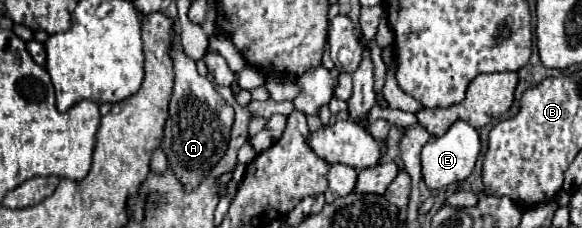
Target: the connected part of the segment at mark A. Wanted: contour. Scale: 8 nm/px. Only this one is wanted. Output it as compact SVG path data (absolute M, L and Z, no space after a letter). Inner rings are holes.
M178 46L172 48L174 58L174 94L170 100L170 116L164 128L162 150L168 158L168 166L186 192L194 190L202 180L208 178L210 170L222 160L230 128L234 122L234 108L214 90L208 78L202 78L196 70L196 62L190 60Z

